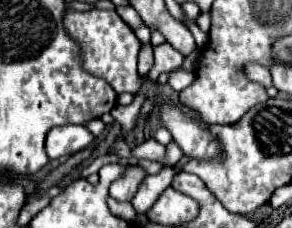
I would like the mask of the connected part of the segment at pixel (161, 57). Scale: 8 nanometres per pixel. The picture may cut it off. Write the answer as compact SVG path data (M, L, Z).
M161 44L161 46L155 46L153 50L155 50L155 64L149 70L151 80L157 80L157 76L163 72L179 68L179 52L173 50L171 44Z

